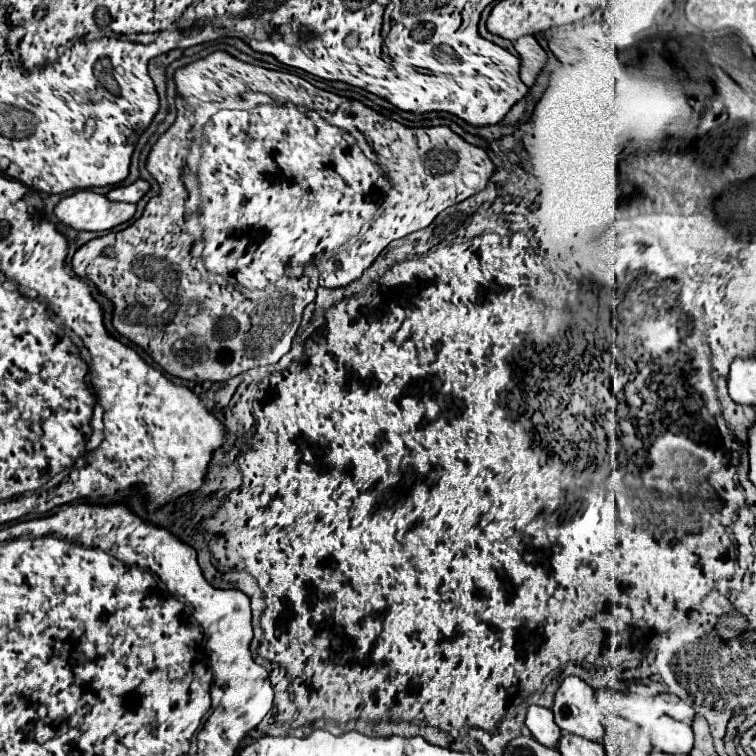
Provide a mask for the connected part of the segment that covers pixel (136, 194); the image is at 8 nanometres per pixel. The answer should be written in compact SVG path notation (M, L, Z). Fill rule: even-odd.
M136 181L132 185L126 187L114 187L106 197L112 201L126 201L126 203L138 203L146 193L150 191L150 183L148 181Z

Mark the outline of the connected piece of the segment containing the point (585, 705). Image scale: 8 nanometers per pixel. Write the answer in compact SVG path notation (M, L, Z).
M566 677L560 683L554 695L552 713L554 713L556 725L562 731L568 731L592 741L602 741L604 725L596 709L594 689L586 685L582 679Z

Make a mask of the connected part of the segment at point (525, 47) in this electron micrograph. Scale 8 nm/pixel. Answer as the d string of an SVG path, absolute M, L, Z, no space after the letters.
M520 37L514 43L514 49L520 55L520 79L526 87L532 87L538 73L542 71L542 67L546 65L546 51L538 45L538 41L534 37Z

